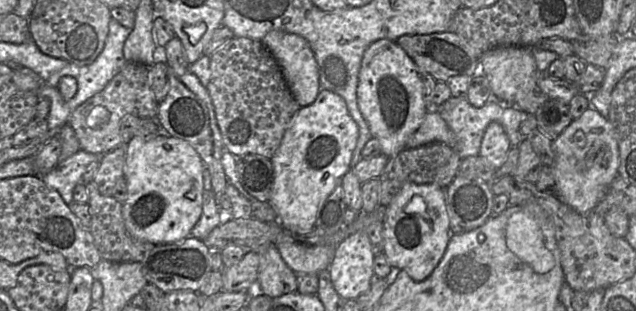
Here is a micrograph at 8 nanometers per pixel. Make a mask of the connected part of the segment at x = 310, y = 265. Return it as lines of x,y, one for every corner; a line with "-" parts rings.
289,231
277,237
277,248
287,266
295,273
319,274
328,269
337,246
308,246
296,242

